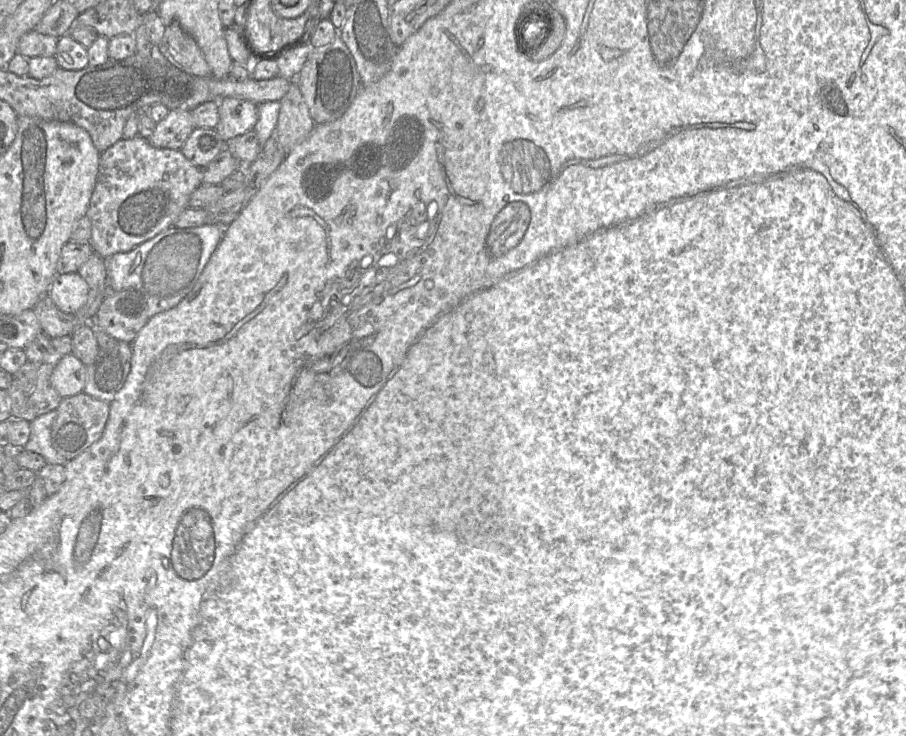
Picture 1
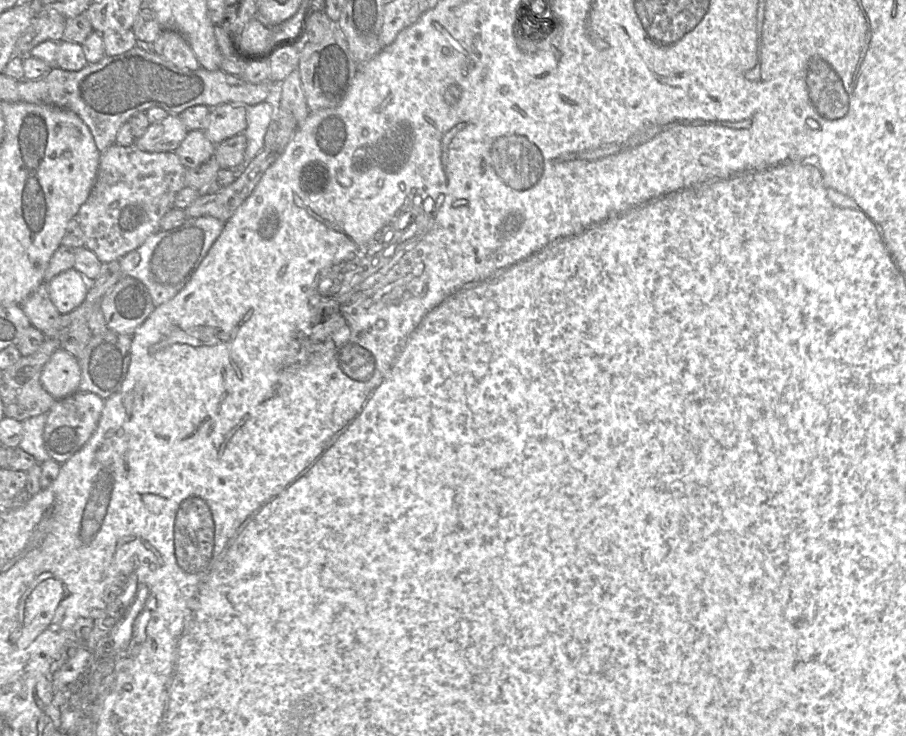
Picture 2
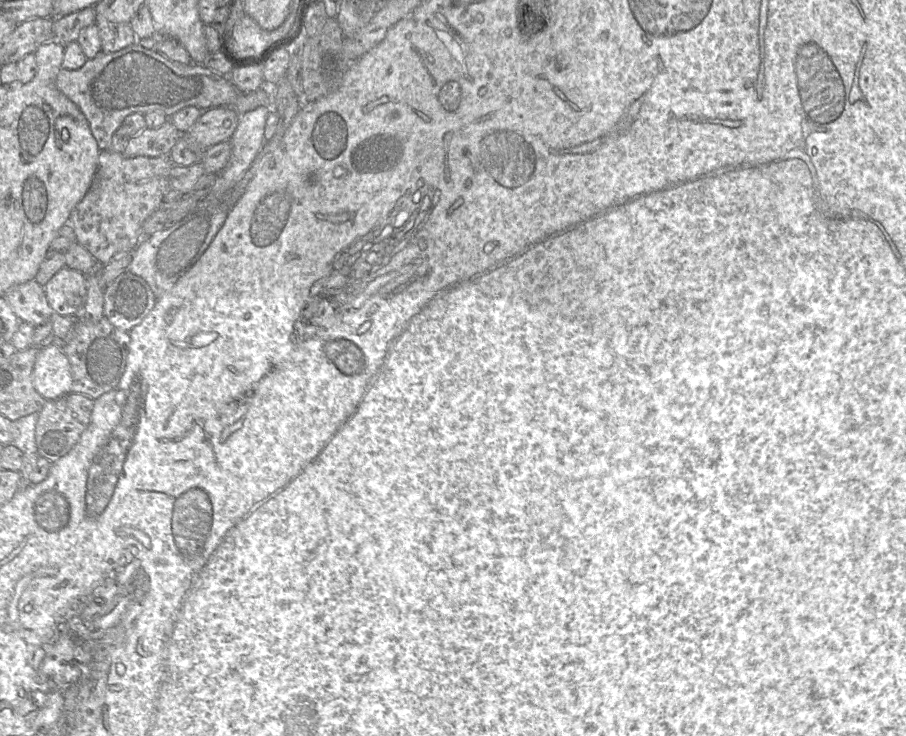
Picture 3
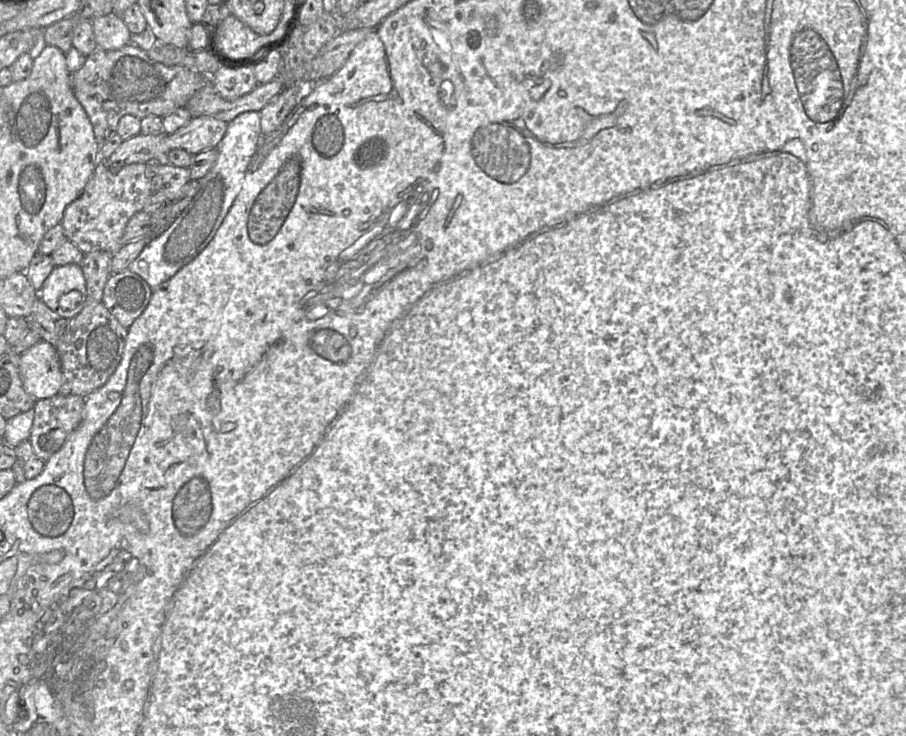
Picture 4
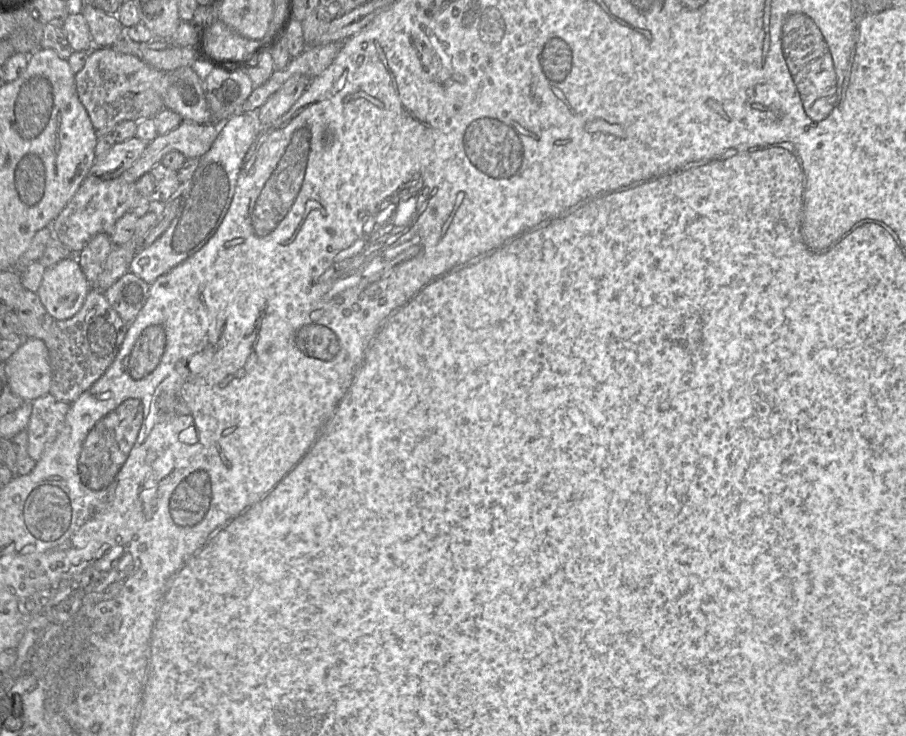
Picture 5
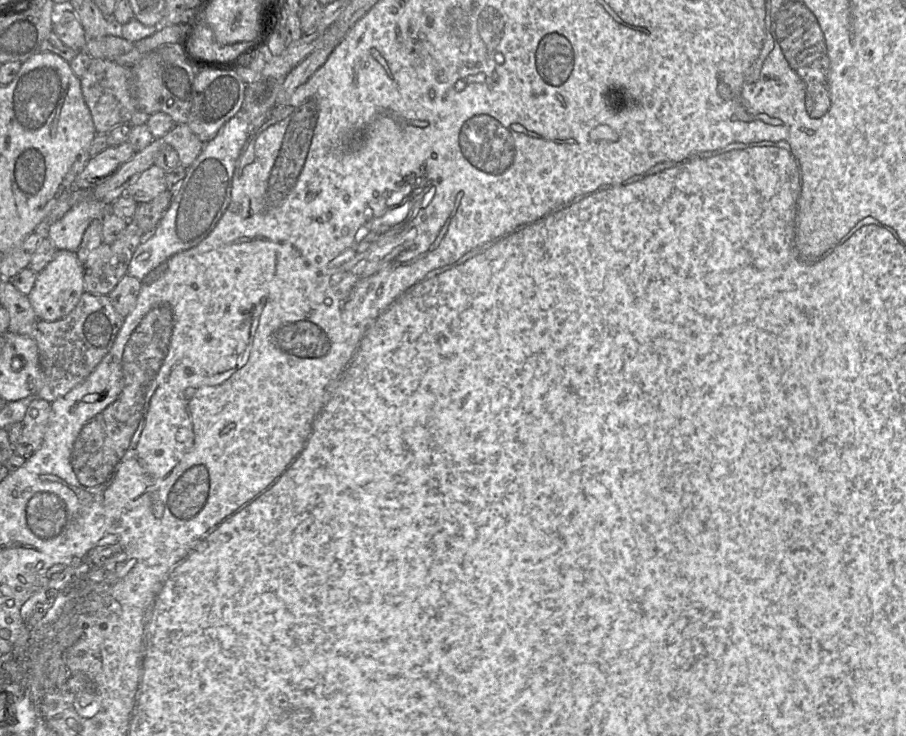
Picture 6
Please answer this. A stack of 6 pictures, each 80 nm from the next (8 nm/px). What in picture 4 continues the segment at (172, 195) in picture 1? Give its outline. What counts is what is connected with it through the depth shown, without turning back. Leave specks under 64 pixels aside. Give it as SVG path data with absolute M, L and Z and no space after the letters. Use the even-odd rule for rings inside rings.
M99 161L82 194L64 211L61 225L66 238L84 254L93 251L118 252L123 246L122 237L127 222L143 210L153 194L151 164L154 163L129 164L113 172L105 161Z

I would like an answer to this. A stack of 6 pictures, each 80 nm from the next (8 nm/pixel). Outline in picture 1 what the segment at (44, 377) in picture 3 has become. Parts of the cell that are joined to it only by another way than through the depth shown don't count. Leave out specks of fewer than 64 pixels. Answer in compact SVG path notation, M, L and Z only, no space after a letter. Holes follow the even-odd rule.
M73 354L65 355L55 366L50 382L62 398L81 393L87 379L87 366Z

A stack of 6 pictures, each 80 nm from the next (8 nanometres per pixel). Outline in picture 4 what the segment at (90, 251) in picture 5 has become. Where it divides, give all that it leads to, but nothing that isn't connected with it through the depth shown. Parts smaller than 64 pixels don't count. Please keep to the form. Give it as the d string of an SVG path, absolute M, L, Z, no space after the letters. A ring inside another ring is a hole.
M93 251L84 255L81 268L86 280L89 301L102 301L104 287L111 274L113 255L106 251Z

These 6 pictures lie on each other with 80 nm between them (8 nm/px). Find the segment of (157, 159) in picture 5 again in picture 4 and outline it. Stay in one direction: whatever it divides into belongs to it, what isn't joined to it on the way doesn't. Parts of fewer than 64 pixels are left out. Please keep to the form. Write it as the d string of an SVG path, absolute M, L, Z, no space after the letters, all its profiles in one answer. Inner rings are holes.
M211 116L192 118L185 126L162 139L163 159L173 149L184 149L191 155L216 148L224 137L227 125L225 121Z

